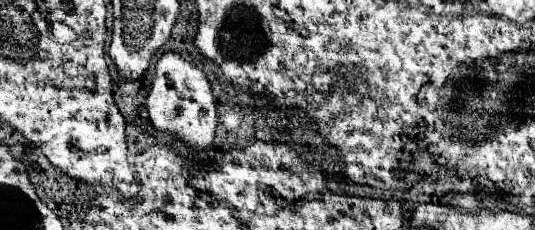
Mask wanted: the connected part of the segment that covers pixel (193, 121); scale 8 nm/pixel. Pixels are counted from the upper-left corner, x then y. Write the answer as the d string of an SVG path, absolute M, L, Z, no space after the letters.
M167 51L157 61L147 95L147 109L155 129L175 133L193 149L211 149L217 125L217 103L213 97L211 81L199 65L183 59L181 53Z

